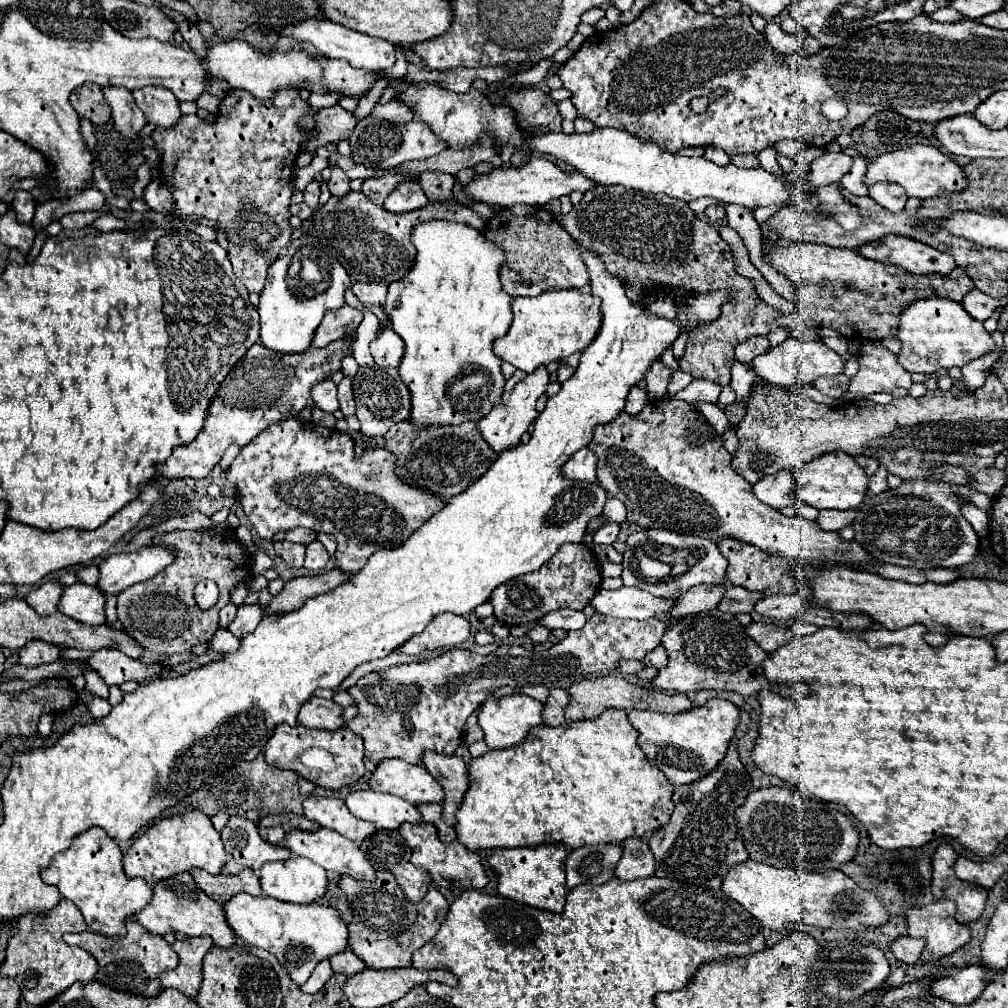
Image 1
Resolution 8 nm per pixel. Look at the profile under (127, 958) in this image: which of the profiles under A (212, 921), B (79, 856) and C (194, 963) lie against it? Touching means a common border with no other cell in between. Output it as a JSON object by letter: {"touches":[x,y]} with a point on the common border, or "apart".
{"A":{"touches":[144,927]},"B":{"touches":[112,937]},"C":{"touches":[170,969]}}

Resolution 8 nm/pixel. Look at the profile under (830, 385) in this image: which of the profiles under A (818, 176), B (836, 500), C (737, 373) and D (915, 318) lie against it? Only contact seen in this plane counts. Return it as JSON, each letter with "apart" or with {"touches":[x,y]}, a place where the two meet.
{"A":"apart","B":"apart","C":"apart","D":"apart"}

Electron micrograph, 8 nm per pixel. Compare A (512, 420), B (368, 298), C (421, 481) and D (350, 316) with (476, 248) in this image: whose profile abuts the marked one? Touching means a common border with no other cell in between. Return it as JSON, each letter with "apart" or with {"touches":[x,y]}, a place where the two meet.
{"A":{"touches":[495,402]},"B":{"touches":[385,296]},"C":{"touches":[440,425]},"D":"apart"}

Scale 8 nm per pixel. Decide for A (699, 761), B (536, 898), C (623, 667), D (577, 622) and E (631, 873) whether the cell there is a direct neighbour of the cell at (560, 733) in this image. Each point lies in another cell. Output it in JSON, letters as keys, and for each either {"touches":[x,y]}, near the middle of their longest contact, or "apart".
{"A":{"touches":[644,752]},"B":{"touches":[532,846]},"C":"apart","D":"apart","E":{"touches":[634,837]}}

